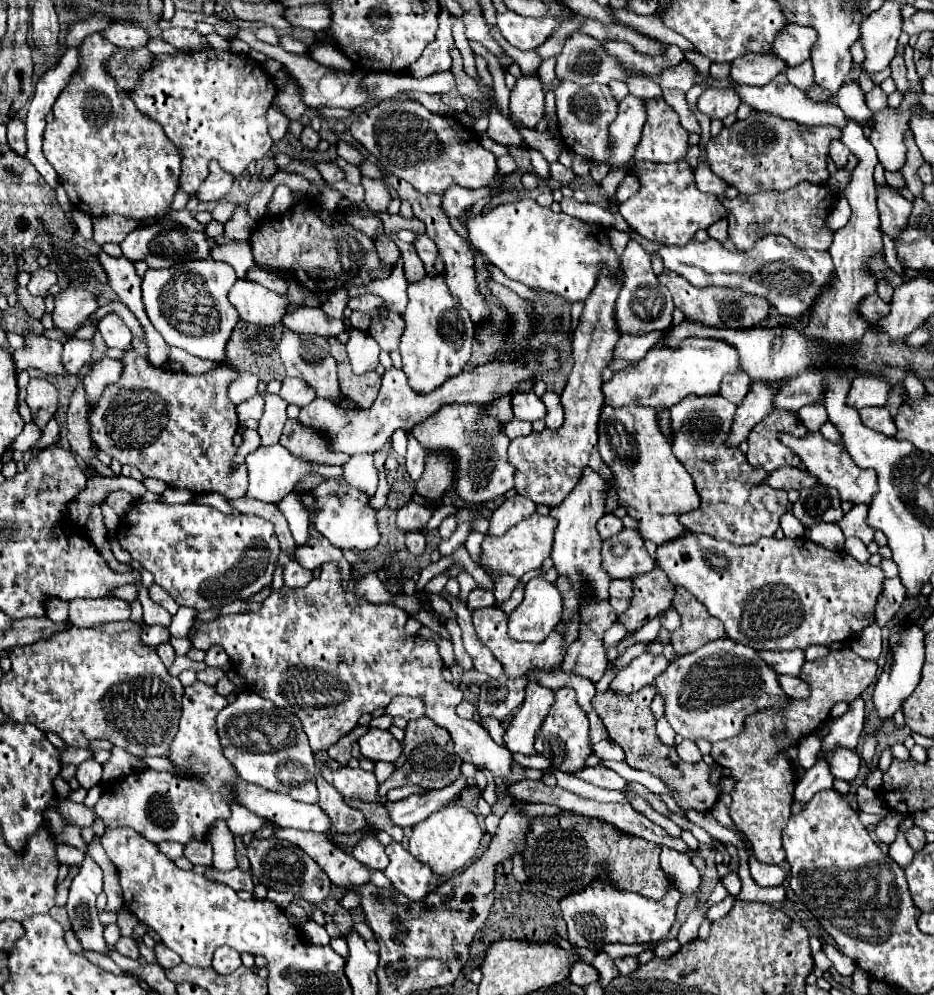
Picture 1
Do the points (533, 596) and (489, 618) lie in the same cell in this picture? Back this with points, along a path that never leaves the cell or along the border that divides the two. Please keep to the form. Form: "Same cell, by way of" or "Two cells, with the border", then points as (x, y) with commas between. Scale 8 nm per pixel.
Two cells, with the border (509, 614), (508, 635), (516, 641), (535, 644), (543, 643), (544, 639), (547, 639), (548, 635), (554, 630)

